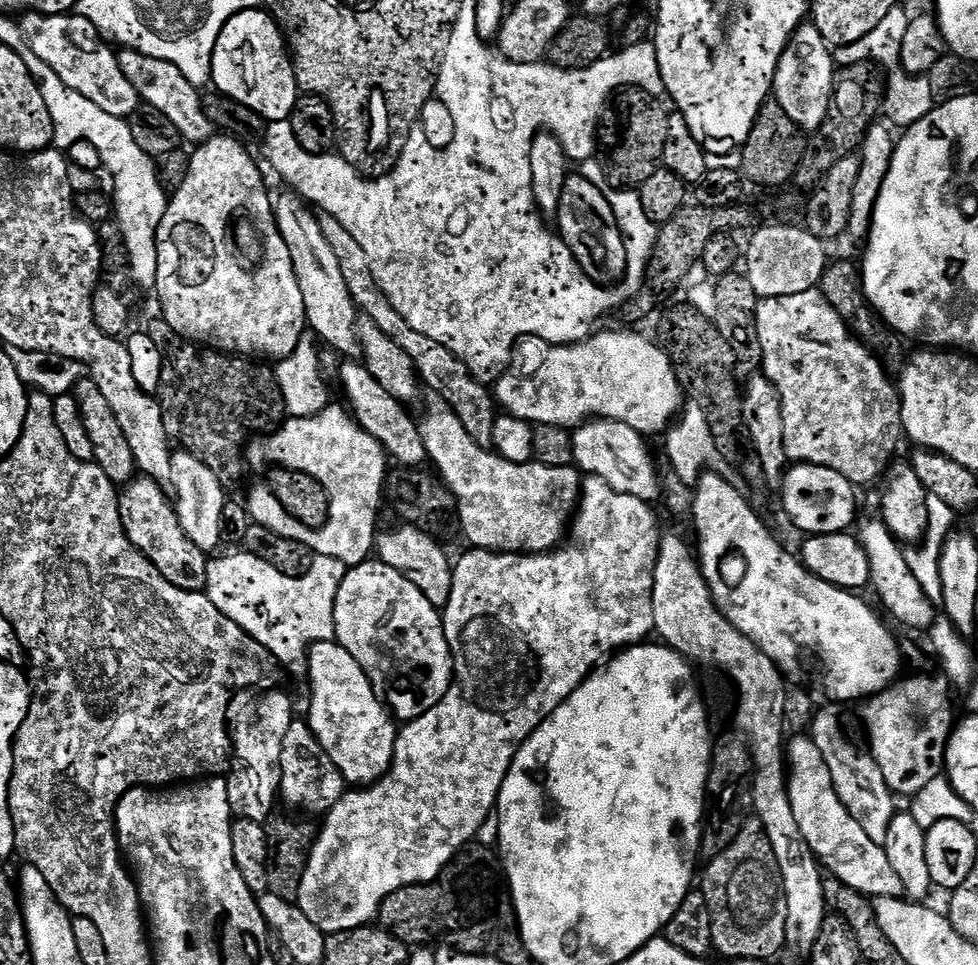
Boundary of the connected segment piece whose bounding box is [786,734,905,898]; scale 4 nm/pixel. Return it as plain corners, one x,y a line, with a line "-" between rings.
804,734
797,740
789,739
786,744
786,767
788,769
788,797
794,810
794,818
798,822
798,830
802,830
802,838
810,846
810,850
825,869
828,868
833,877
858,890
863,896
879,898
882,896
903,897
904,887
898,874
894,874
894,866
890,866
887,851
881,845
870,842
866,830
854,822
854,818
842,806
838,794
834,790
834,782
830,778
830,766
826,766
826,758
822,758
822,750
812,741
811,735

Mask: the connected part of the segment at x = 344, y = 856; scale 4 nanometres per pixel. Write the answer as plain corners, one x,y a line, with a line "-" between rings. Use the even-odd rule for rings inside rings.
585,475
580,489
578,511
570,525
570,539
563,546
551,552
535,554
487,552
485,548
472,548
460,561
458,559
455,561
452,570
450,602
442,610
446,642
452,651
452,684
446,690
438,706
426,710
426,714
422,714
416,720
407,721
397,731
391,770
375,784
345,791
343,798
323,817
324,828
322,824
316,842
312,845
312,852
308,855
308,865
300,883
298,897
302,914
306,914
306,918
310,918
314,926
318,926
318,930
331,934
349,932
355,928
371,925
377,919
380,903
390,894
394,894
394,890
405,888
407,884
425,884
438,878
442,869
456,859
456,853
475,841
472,839
479,834
480,827
487,820
489,823
496,807
496,799
500,797
500,787
518,750
532,737
534,730
538,730
541,722
609,657
632,647
633,644
647,641
653,635
655,620
652,591
662,529
660,530
660,524
656,521
655,514
652,513
652,507
653,505
647,500
639,500
630,494
622,494
614,490
602,478
-
496,624
508,624
508,632
520,632
520,636
524,636
524,640
528,640
528,644
536,648
536,652
520,652
520,656
528,656
528,664
532,664
532,668
516,668
516,652
508,652
508,664
504,664
504,648
496,652

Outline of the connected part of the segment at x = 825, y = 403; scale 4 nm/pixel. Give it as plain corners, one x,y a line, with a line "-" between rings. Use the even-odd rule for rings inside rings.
766,297
759,301
756,307
756,328
758,330
758,339
762,346
762,374
778,390
778,398
782,402
782,430
784,431
784,441
786,442
786,454
789,461
796,464
817,464
823,468
834,470
848,479
852,485
862,483
868,484
871,480
876,480
888,472
896,455
896,447
902,441
902,425
900,422
900,393
894,380
888,377
889,369
885,367
879,356
853,333
848,331
846,322
838,318
838,310
830,306
823,298
793,298
786,297

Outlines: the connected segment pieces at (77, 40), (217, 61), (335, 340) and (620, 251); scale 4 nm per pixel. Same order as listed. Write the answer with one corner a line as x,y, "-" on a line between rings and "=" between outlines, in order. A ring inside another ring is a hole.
25,13
18,22
24,40
62,82
100,110
120,119
129,119
141,105
140,95
122,73
119,55
101,36
89,19
79,14
44,16
40,13
=
251,8
234,14
234,18
230,18
230,22
226,22
226,26
214,46
210,80
215,91
219,92
221,96
229,96
234,98
234,102
242,102
242,106
254,110
265,122
287,120
298,99
296,71
292,69
292,57
286,47
284,34
271,15
260,8
=
284,190
280,197
275,197
274,211
276,225
286,242
286,250
290,250
290,262
294,262
294,278
298,278
298,290
302,290
307,327
323,343
325,340
334,351
341,352
344,358
355,357
352,355
357,355
358,352
358,309
346,286
346,278
342,278
342,266
338,257
334,255
330,242
326,242
326,236
322,234
317,213
301,196
291,190
=
569,174
566,178
566,184
562,186
562,202
554,217
555,227
558,229
560,239
566,242
568,249
574,254
578,266
591,278
595,284
601,286
616,286
625,279
629,269
627,262
626,242
624,241
622,230
615,220
614,210
607,201
606,191
601,190
593,182
587,181
586,178
579,174

